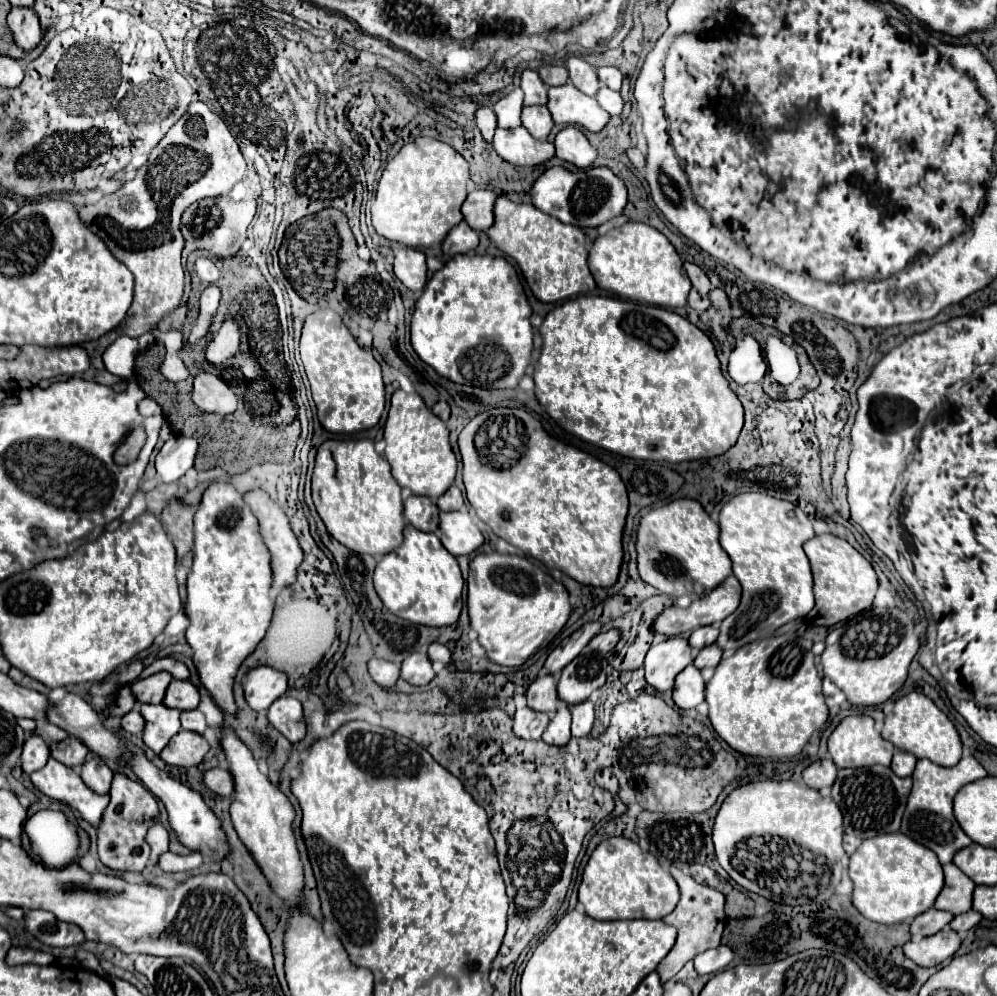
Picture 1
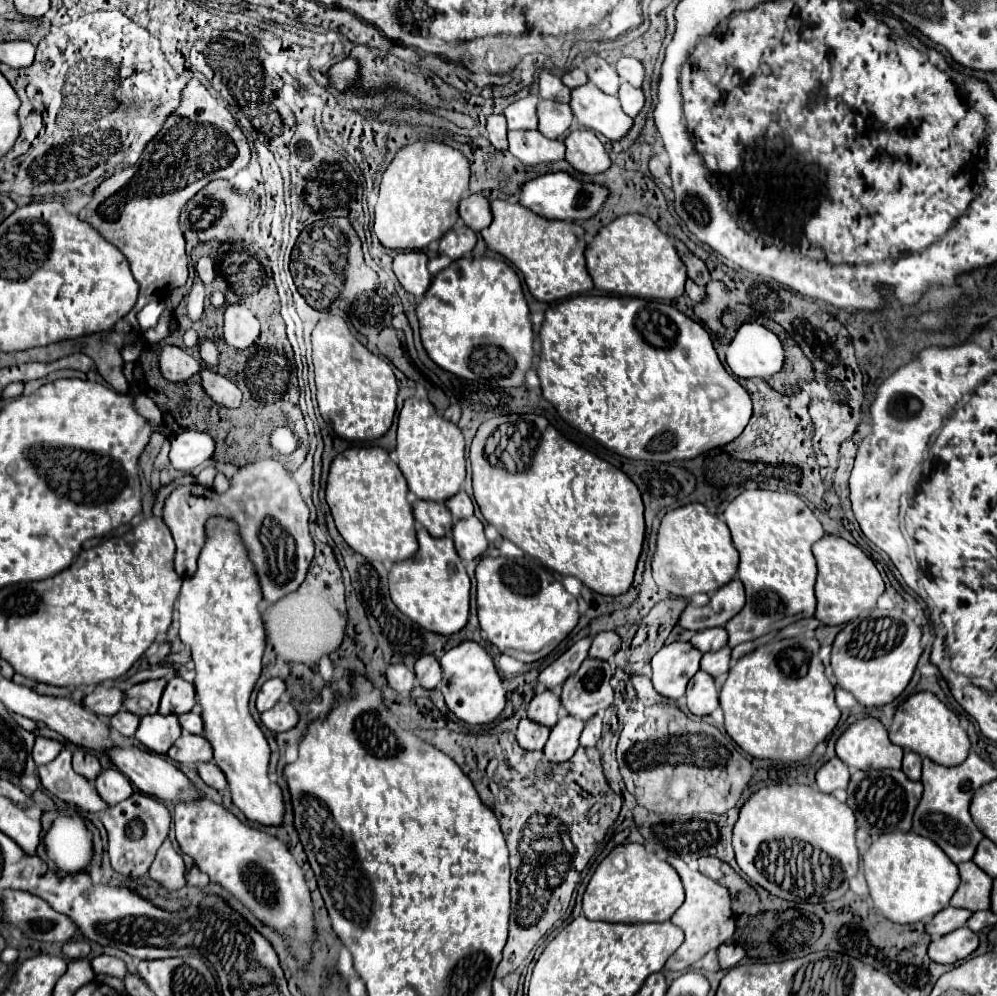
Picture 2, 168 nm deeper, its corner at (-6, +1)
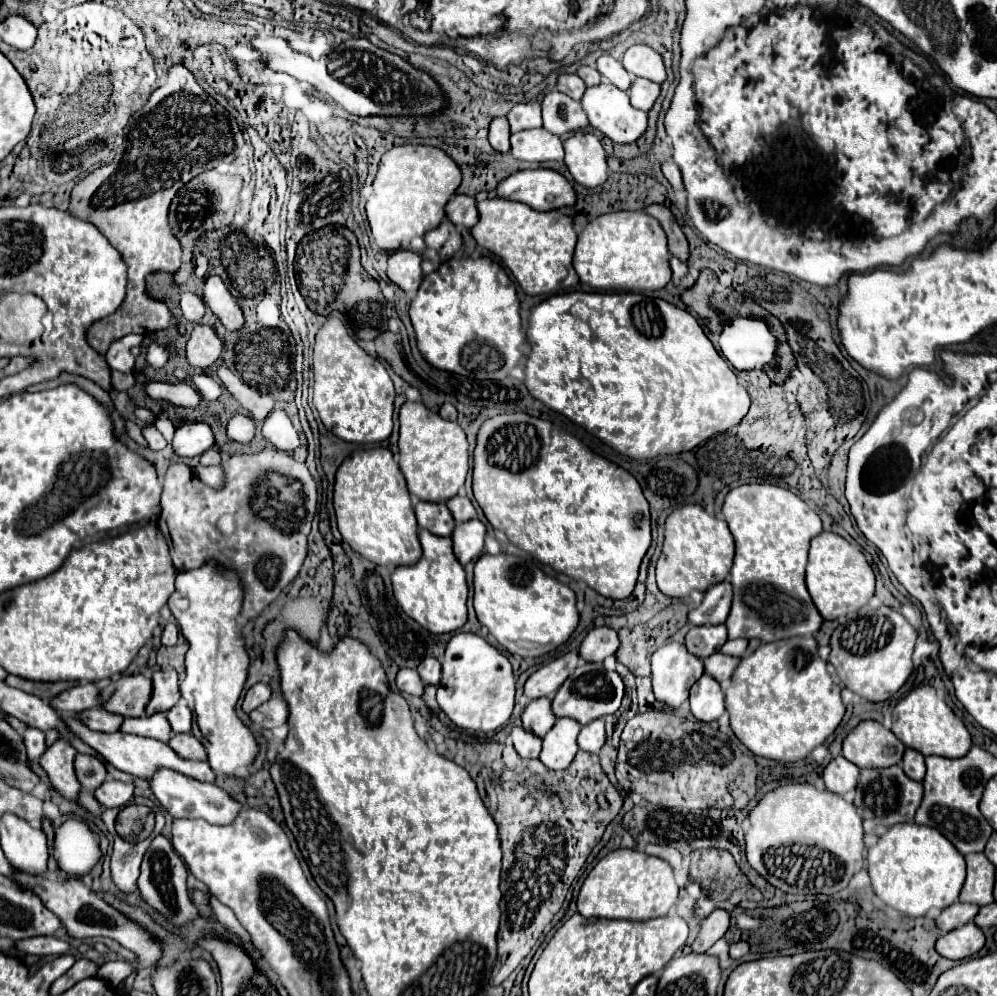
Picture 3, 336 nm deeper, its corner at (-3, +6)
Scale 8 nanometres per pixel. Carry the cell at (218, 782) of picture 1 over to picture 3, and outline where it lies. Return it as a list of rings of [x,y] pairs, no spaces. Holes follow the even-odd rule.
[[[64,716],[66,728],[80,738],[84,744],[88,744],[90,748],[94,748],[98,754],[102,754],[112,766],[116,766],[122,772],[134,774],[138,778],[148,778],[158,766],[166,766],[172,768],[180,774],[186,774],[190,778],[196,778],[200,782],[214,782],[214,772],[210,768],[208,762],[196,762],[196,760],[184,760],[182,756],[176,756],[176,752],[172,752],[172,748],[164,742],[152,740],[152,738],[142,738],[142,736],[134,736],[134,734],[124,734],[124,732],[114,732],[114,734],[106,734],[106,732],[94,732],[90,728],[86,728],[86,724],[74,716]]]

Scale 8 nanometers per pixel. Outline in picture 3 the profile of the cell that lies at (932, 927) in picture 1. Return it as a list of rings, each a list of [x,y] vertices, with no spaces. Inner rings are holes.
[[[954,902],[948,908],[942,910],[942,914],[936,918],[936,926],[942,934],[970,922],[974,916],[978,914],[978,906],[976,904],[962,904],[962,902]]]

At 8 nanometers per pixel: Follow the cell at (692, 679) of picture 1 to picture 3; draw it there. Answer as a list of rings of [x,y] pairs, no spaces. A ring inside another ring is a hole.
[[[704,674],[692,688],[690,688],[690,710],[694,718],[712,722],[724,714],[724,694],[720,684],[712,680],[712,676]]]

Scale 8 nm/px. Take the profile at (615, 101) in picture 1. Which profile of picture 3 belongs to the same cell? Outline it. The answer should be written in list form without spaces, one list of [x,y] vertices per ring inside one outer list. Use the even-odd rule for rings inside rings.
[[[636,78],[628,88],[628,98],[632,100],[632,106],[640,108],[644,112],[648,112],[652,108],[658,94],[660,94],[660,84],[654,84],[644,78]]]

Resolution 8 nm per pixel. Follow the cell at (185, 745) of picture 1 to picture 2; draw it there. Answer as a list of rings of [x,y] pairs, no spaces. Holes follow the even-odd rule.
[[[183,733],[167,751],[167,755],[177,763],[201,763],[213,759],[213,749],[203,735]]]

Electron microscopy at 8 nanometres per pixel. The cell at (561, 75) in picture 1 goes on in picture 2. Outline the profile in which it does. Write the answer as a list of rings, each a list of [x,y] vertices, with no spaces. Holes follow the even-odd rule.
[[[573,69],[573,71],[569,71],[569,73],[563,75],[563,83],[565,83],[567,87],[571,87],[571,89],[581,87],[581,85],[585,85],[587,81],[589,81],[589,77],[587,77],[587,73],[585,73],[583,69]]]

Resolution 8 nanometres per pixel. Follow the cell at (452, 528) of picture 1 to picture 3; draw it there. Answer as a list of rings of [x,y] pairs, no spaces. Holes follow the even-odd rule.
[[[478,518],[466,520],[454,528],[454,532],[452,532],[454,554],[462,566],[466,566],[470,560],[474,560],[482,554],[484,534],[486,534],[486,526]]]

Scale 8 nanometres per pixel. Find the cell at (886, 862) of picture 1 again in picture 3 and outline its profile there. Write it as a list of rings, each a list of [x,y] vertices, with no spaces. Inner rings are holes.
[[[896,824],[868,848],[868,874],[874,894],[906,916],[924,916],[930,908],[946,908],[958,900],[966,878],[964,856],[934,828]]]

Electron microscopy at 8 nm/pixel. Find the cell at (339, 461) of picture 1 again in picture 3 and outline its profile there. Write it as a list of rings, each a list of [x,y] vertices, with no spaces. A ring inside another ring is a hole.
[[[388,448],[354,450],[336,470],[334,510],[338,530],[354,552],[376,564],[412,564],[420,558],[418,524],[406,480]]]

